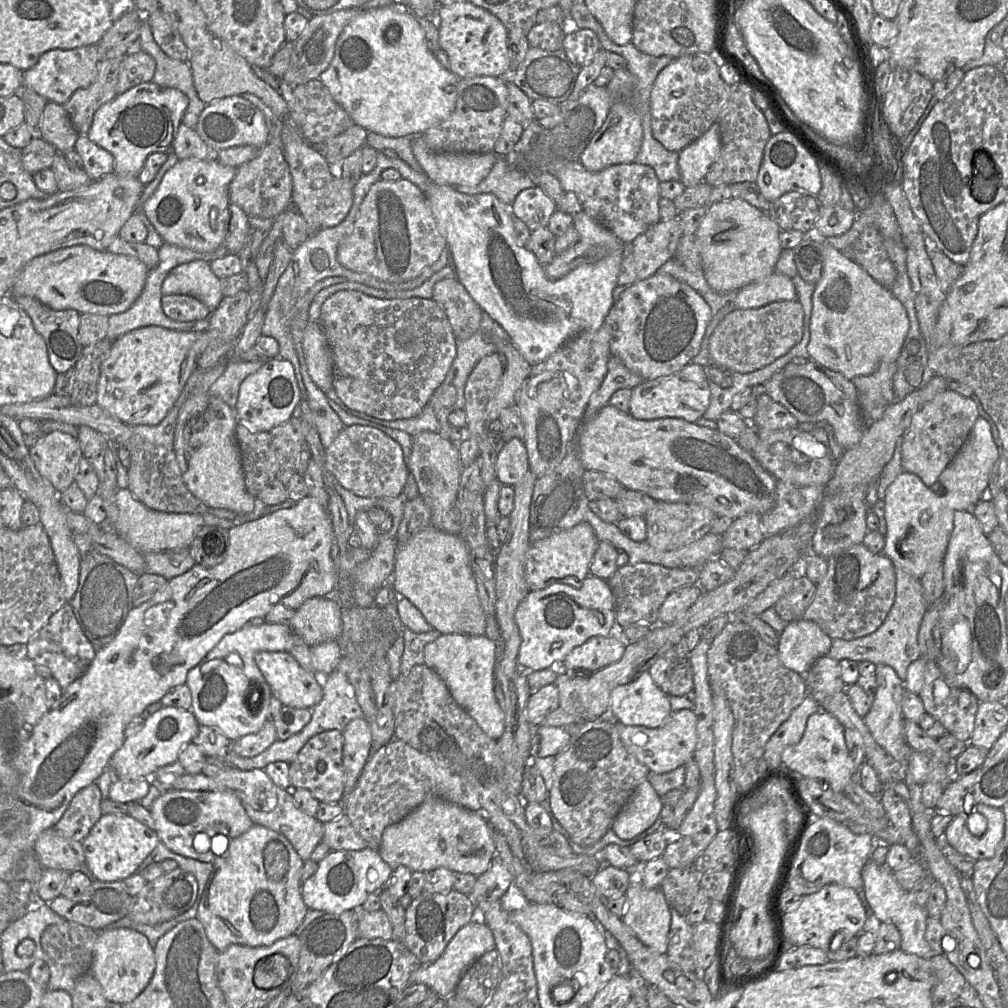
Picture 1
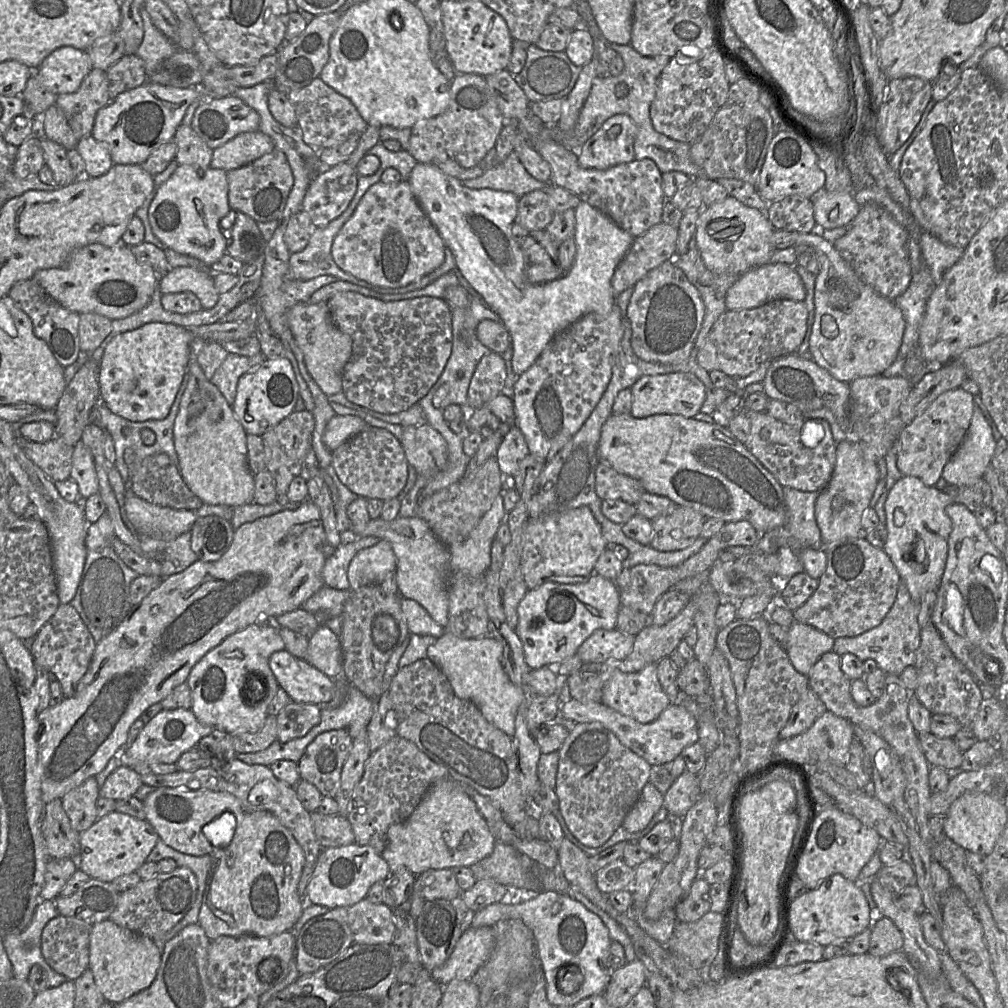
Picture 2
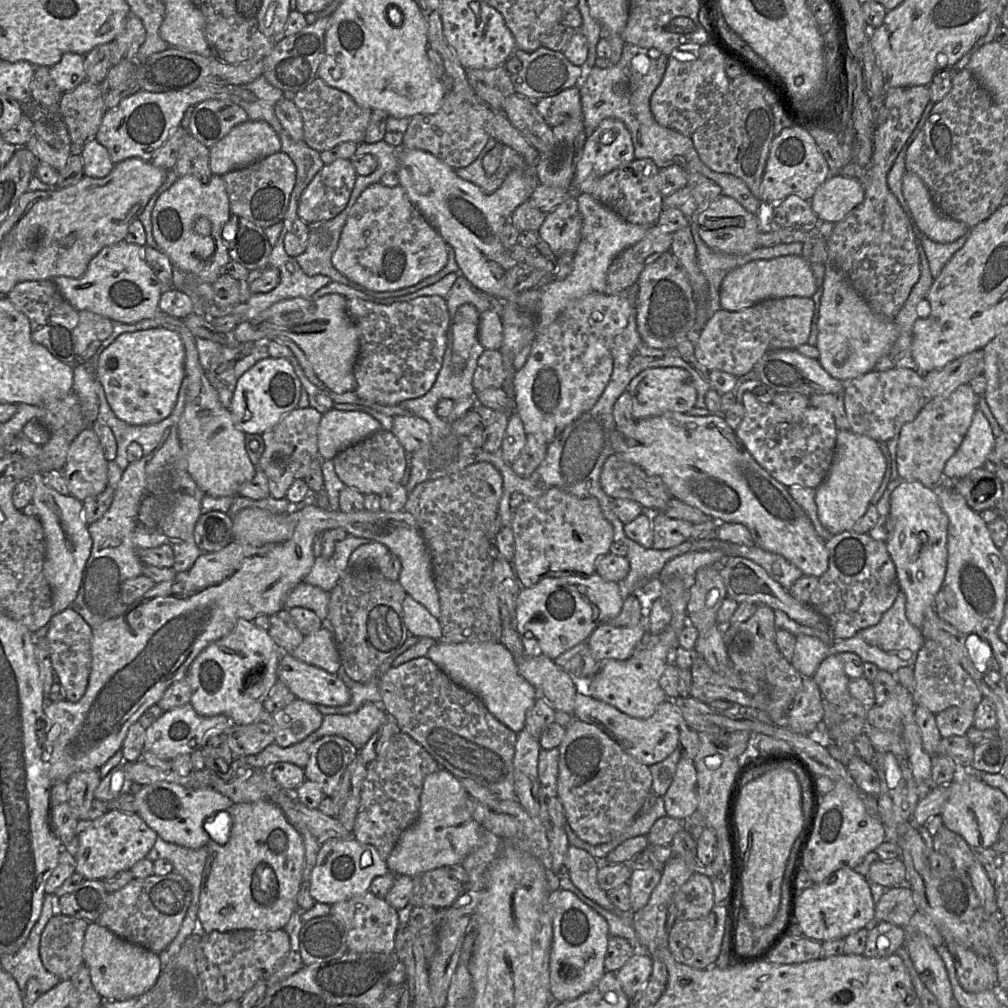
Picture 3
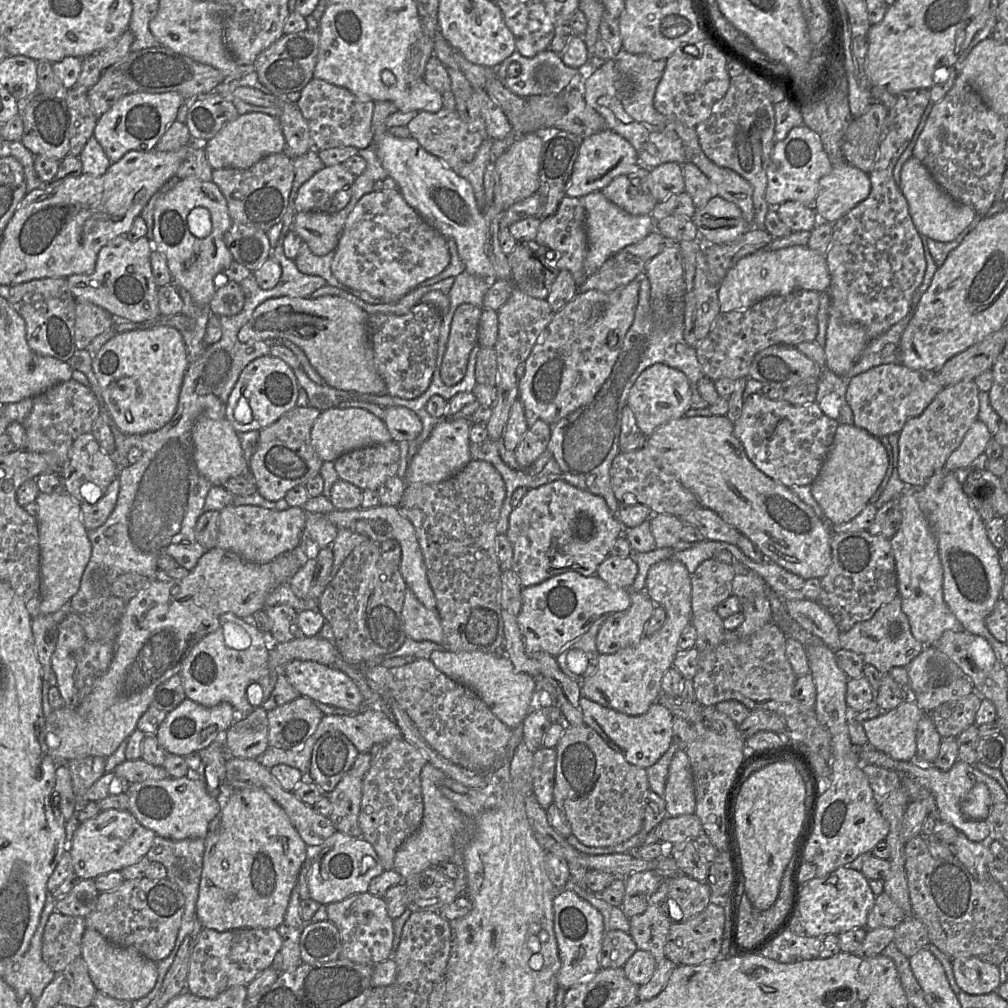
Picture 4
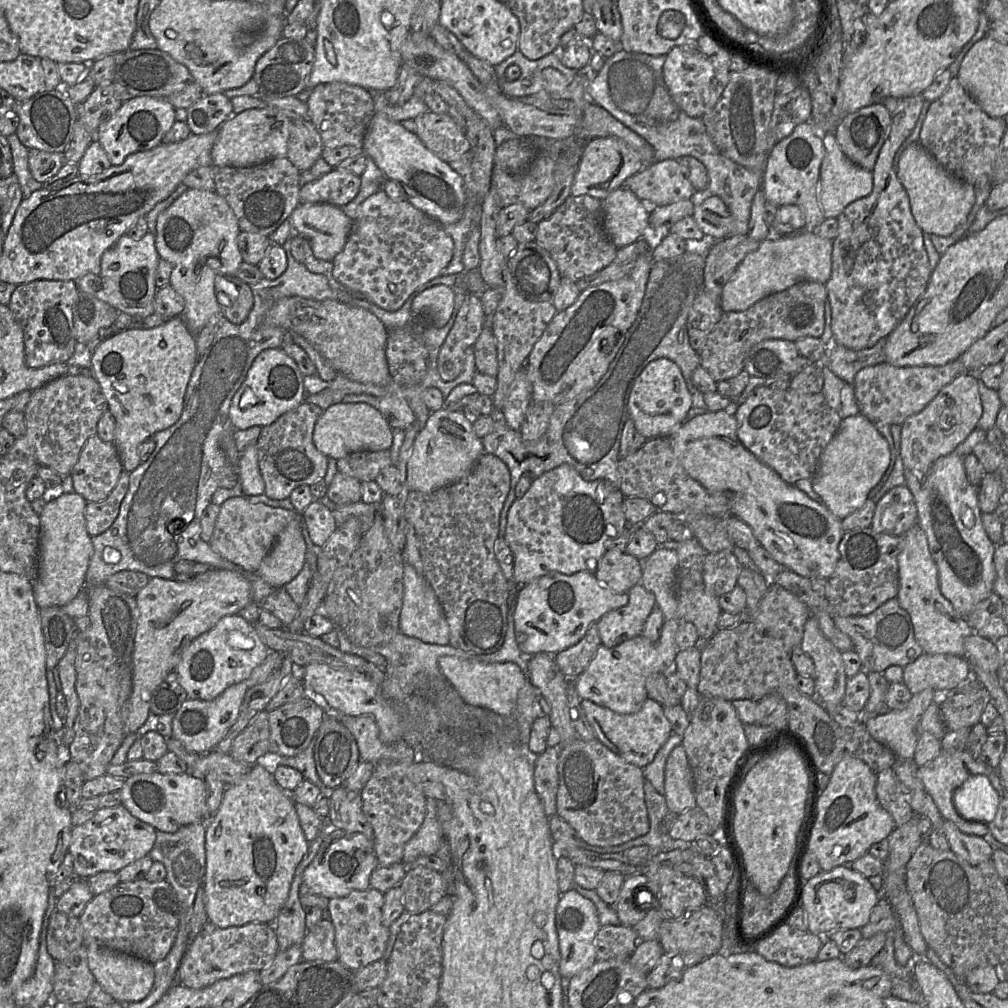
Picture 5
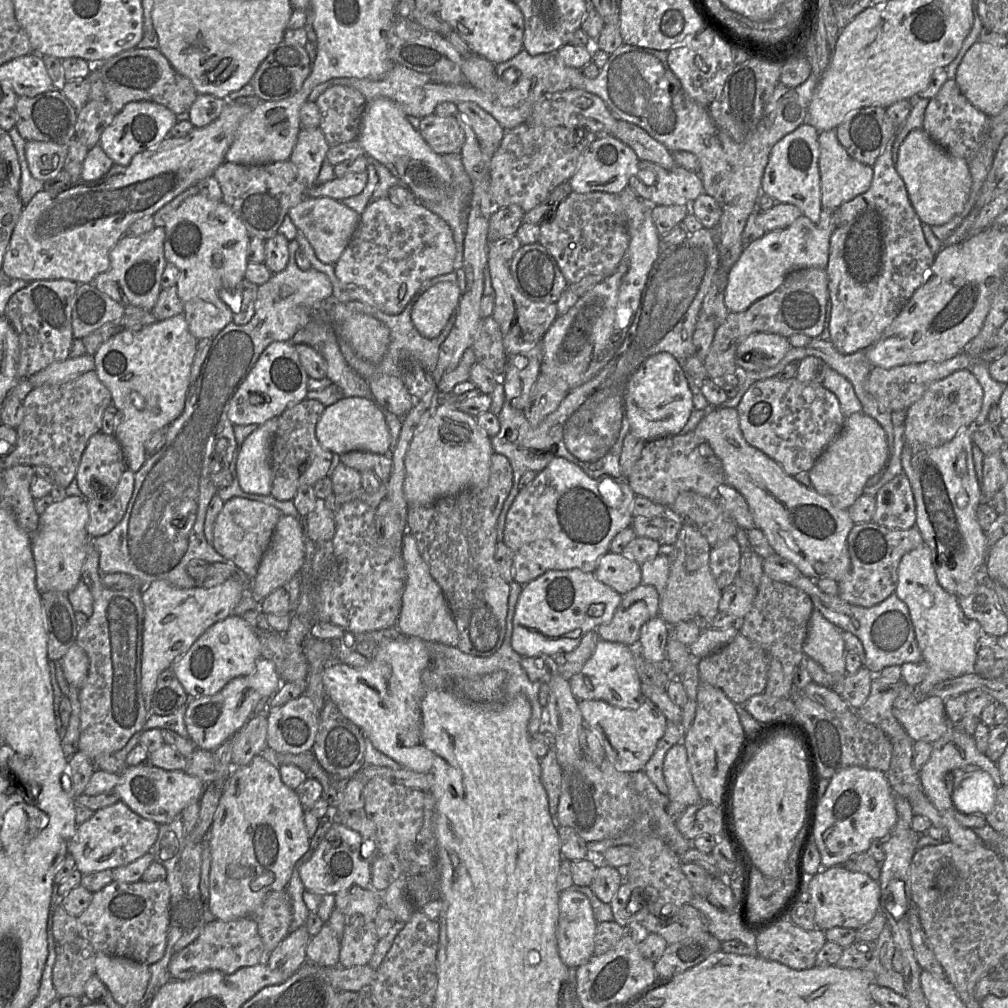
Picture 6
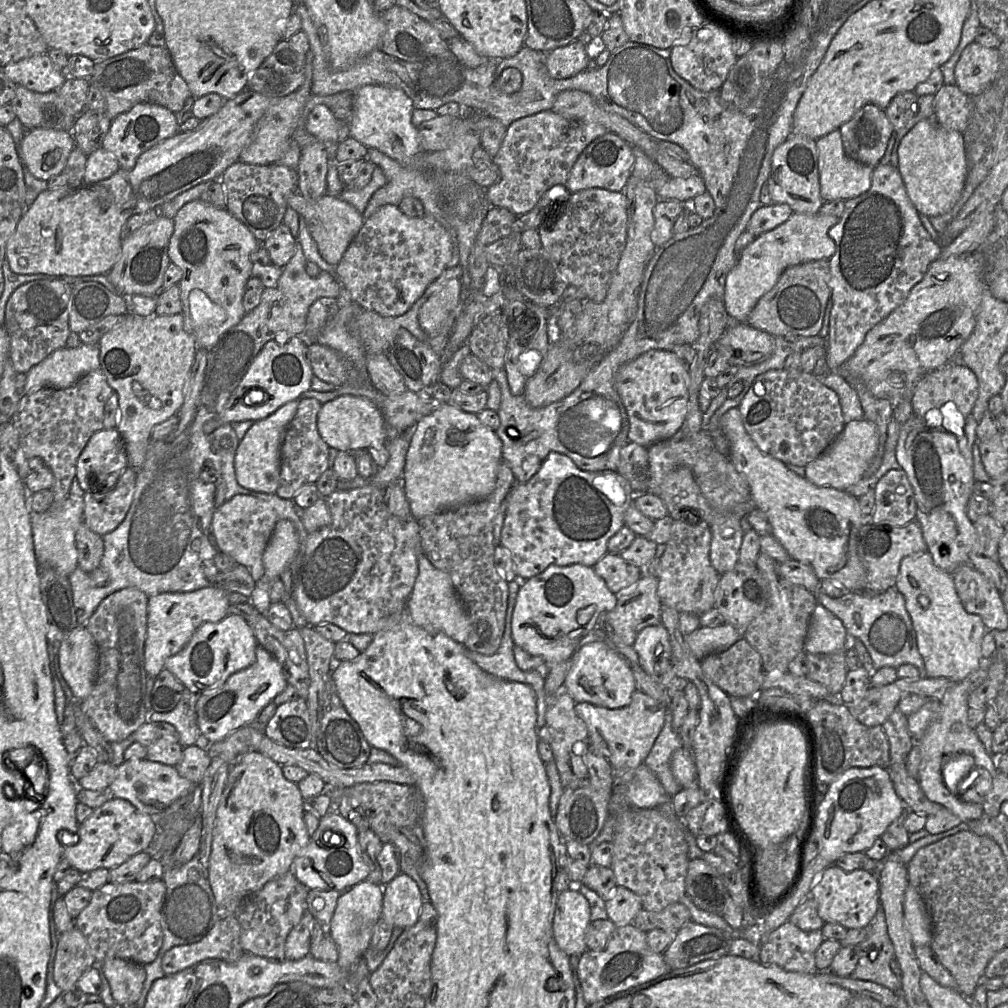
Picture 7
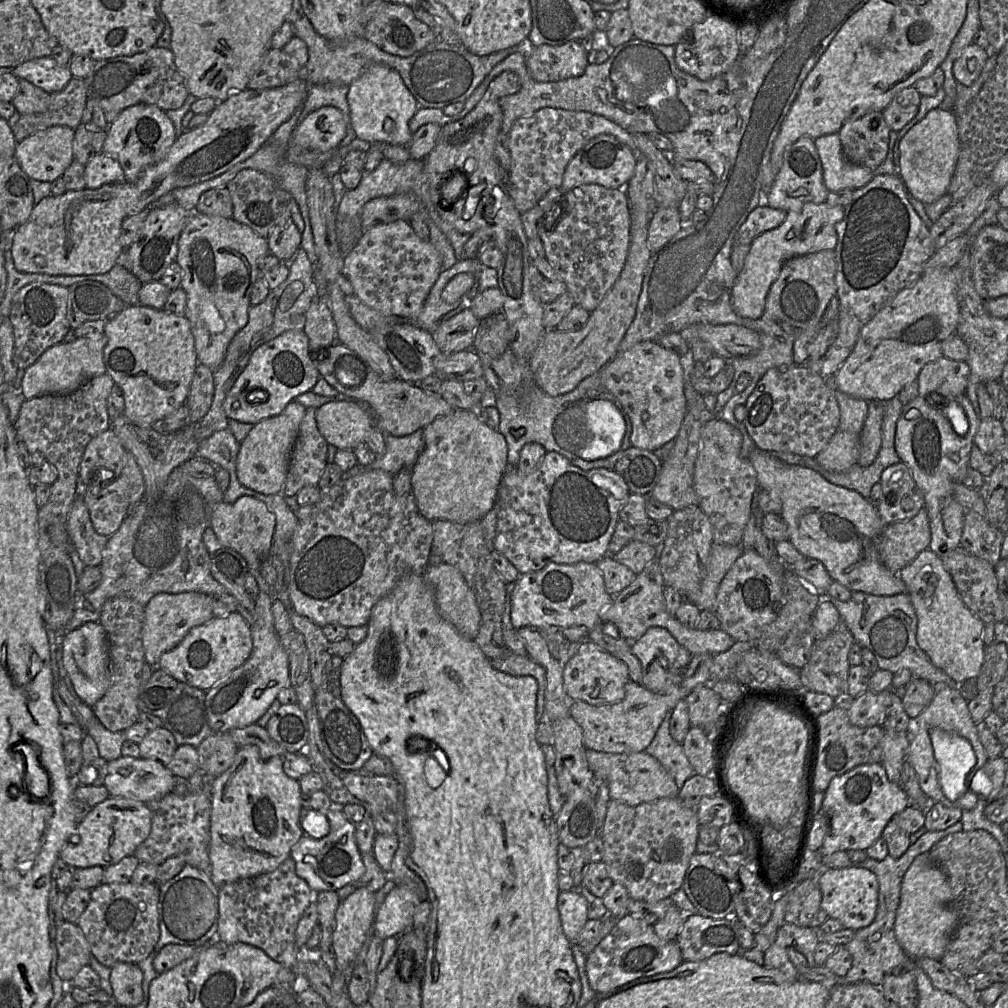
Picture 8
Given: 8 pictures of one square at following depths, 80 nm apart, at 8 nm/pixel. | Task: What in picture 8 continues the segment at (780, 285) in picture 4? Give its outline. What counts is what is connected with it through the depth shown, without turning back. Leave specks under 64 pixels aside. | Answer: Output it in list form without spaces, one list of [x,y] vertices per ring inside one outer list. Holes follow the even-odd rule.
[[[807,202],[799,211],[788,211],[780,226],[754,238],[731,290],[731,305],[734,311],[742,317],[760,318],[764,312],[768,291],[784,263],[795,256],[835,249],[838,239],[835,226],[843,216],[843,206]]]

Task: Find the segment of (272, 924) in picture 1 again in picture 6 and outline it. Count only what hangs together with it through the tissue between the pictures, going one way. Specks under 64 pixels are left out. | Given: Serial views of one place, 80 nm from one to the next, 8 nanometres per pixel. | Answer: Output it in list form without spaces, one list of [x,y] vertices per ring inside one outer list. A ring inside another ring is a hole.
[[[264,755],[255,756],[246,766],[233,768],[229,779],[224,783],[224,791],[207,835],[211,851],[209,907],[215,919],[232,921],[252,917],[269,893],[286,889],[296,862],[310,848],[304,811],[296,791],[281,780],[279,766]]]

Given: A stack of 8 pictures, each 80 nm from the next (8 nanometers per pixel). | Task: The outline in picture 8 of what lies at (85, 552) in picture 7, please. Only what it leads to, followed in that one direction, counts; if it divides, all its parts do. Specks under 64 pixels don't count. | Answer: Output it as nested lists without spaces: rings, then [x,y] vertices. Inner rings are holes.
[[[84,497],[75,498],[68,515],[67,530],[84,565],[99,566],[109,537],[95,531]]]

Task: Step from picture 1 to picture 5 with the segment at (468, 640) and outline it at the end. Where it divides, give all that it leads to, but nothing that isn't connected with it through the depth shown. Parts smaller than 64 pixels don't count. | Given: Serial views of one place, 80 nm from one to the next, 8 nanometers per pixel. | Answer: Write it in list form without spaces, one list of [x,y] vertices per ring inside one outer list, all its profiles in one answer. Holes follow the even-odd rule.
[[[442,656],[438,659],[438,665],[442,674],[453,685],[466,703],[486,708],[505,717],[510,716],[513,713],[518,698],[518,692],[528,681],[528,670],[526,676],[526,674],[512,662],[490,664],[477,660],[458,658],[455,656]]]

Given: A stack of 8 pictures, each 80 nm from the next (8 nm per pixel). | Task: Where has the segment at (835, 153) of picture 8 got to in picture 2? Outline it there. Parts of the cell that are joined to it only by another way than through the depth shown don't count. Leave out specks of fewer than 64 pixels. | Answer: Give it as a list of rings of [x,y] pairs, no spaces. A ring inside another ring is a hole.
[[[824,188],[809,198],[813,202],[814,219],[824,229],[848,225],[858,215],[861,206],[853,192],[828,192]]]

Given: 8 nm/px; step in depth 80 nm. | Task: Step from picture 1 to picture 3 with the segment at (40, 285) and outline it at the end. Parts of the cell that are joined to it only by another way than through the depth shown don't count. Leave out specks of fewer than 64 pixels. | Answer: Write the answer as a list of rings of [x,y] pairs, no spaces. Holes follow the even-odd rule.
[[[125,240],[105,246],[89,262],[83,276],[58,276],[53,282],[63,297],[78,311],[89,310],[112,322],[135,323],[162,316],[164,312],[159,307],[159,300],[164,288],[144,260],[142,249],[143,246]]]

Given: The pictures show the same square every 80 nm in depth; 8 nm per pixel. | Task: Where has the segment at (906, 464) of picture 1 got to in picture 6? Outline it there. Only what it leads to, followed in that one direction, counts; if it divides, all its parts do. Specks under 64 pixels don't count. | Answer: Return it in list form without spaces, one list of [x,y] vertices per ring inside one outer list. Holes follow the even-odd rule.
[[[969,369],[953,372],[951,375],[932,383],[923,396],[906,410],[904,442],[914,451],[938,447],[950,441],[961,426],[973,426],[983,400],[983,390]]]

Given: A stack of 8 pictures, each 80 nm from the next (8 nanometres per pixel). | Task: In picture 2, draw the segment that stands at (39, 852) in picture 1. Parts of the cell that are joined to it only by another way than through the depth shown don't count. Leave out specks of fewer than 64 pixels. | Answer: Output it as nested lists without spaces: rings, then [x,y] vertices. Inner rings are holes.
[[[55,799],[45,805],[42,834],[51,859],[79,856],[80,833],[71,826],[61,799]]]

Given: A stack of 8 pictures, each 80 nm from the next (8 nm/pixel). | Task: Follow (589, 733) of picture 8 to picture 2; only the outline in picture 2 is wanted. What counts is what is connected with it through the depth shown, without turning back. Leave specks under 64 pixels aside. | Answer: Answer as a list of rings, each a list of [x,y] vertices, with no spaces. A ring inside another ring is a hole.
[[[572,698],[560,706],[560,715],[575,723],[602,724],[618,738],[623,746],[644,759],[650,766],[674,760],[685,747],[698,741],[697,720],[679,704],[670,704],[655,721],[646,724],[624,716],[603,703],[583,704]]]

